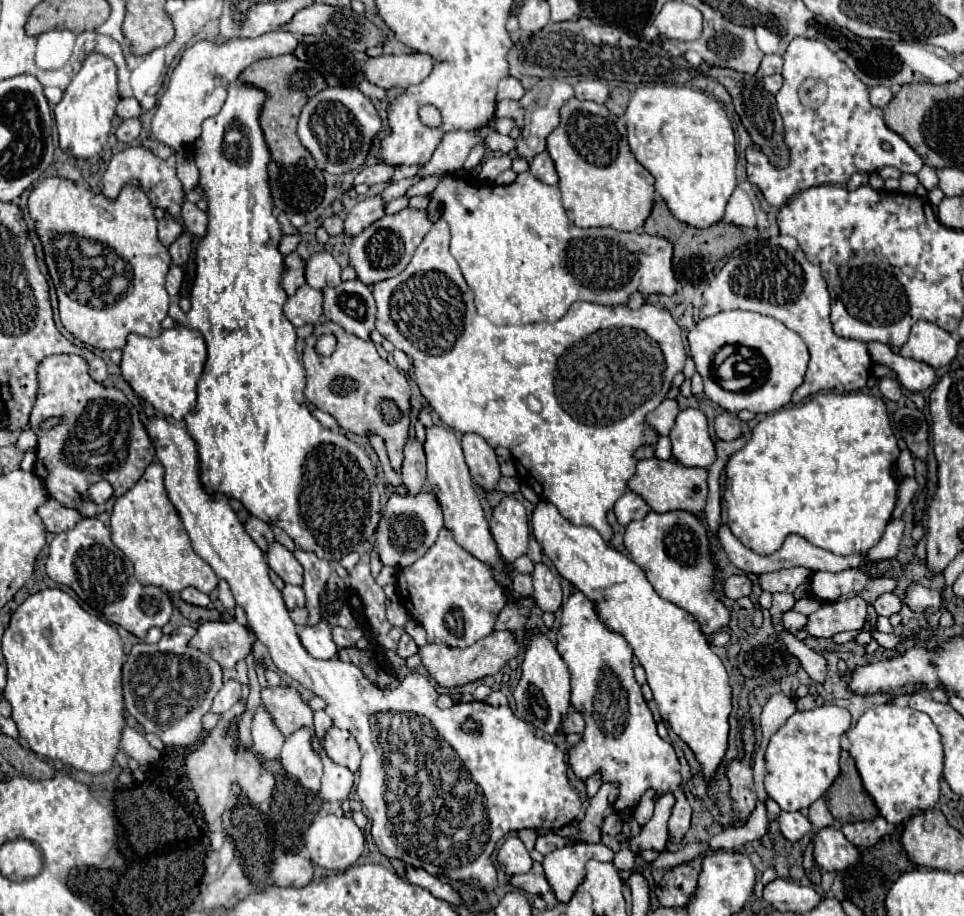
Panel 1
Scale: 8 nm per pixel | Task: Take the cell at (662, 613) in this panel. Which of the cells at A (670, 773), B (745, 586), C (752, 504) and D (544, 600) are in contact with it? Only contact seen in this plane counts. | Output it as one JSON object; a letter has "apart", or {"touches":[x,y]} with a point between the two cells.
{"A":{"touches":[603,622]},"B":"apart","C":"apart","D":{"touches":[553,570]}}

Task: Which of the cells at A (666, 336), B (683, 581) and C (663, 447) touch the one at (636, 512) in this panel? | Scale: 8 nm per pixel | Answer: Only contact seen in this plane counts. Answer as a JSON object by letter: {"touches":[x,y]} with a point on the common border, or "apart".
{"A":{"touches":[617,498]},"B":{"touches":[638,519]},"C":"apart"}

